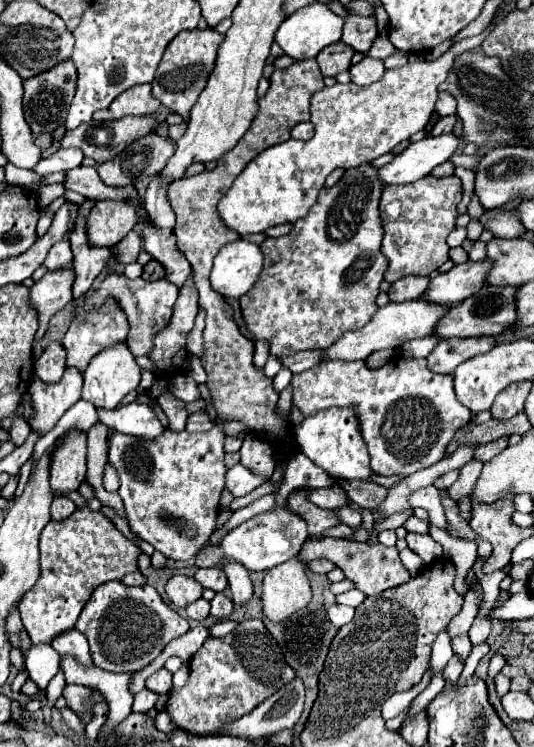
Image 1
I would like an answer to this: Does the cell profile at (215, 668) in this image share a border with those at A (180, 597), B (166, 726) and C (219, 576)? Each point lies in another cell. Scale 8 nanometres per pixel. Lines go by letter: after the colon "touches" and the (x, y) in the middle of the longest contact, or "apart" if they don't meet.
A: apart
B: touches (171, 718)
C: apart

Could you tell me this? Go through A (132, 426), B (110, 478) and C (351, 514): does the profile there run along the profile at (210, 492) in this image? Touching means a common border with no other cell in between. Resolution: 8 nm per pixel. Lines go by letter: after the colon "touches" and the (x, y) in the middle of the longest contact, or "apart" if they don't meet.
A: touches (140, 438)
B: touches (116, 474)
C: apart

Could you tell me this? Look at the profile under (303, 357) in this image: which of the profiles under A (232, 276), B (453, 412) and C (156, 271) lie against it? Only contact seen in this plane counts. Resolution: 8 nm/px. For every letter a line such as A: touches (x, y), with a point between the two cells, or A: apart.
A: apart
B: touches (307, 369)
C: apart

